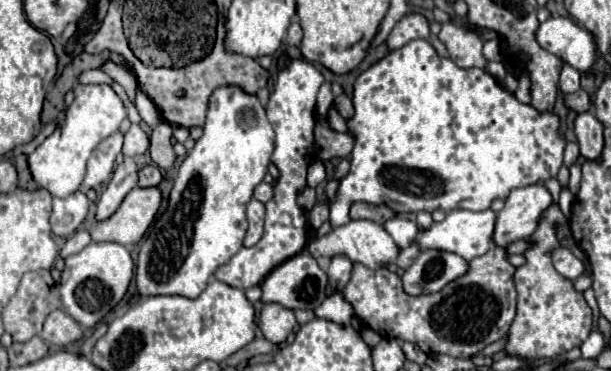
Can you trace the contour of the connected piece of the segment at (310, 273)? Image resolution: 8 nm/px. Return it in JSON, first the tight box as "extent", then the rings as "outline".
{"extent":[260,251,328,309],"outline":[[[302,251],[294,257],[290,257],[288,261],[280,263],[272,273],[268,273],[268,277],[260,283],[262,289],[262,297],[260,301],[266,303],[278,303],[286,309],[316,309],[324,299],[324,291],[326,291],[326,283],[328,283],[328,275],[318,267],[316,259],[308,253]]]}

